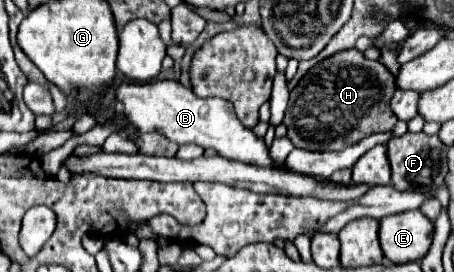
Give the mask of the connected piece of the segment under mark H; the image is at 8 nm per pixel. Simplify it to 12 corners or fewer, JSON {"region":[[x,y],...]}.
{"region":[[359,50],[313,66],[283,124],[341,150],[397,124],[393,74]]}

